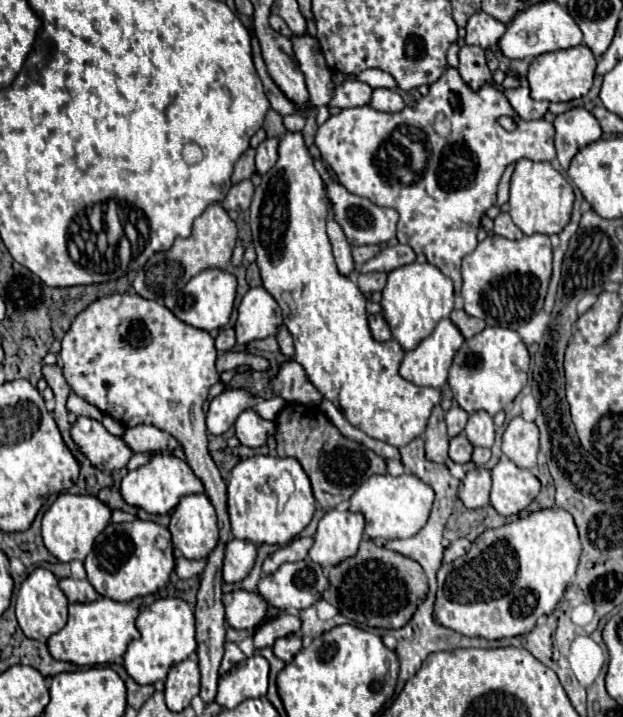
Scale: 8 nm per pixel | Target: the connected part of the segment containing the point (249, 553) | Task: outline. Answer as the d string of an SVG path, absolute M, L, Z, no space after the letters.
M230 540L226 544L226 556L224 556L224 582L240 582L248 576L256 560L256 546L248 540Z

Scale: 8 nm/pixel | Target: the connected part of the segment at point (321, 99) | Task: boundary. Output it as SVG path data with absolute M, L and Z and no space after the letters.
M310 34L292 36L290 42L292 42L292 48L294 48L294 56L298 60L298 66L304 74L304 78L306 78L310 102L318 108L316 120L318 120L318 124L324 124L330 118L326 104L328 104L330 96L334 94L334 84L332 84L332 78L330 78L332 72L330 72L326 60L324 60L320 44L314 36L310 36Z

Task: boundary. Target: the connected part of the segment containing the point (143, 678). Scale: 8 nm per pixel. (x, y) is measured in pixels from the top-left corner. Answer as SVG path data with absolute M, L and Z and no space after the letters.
M160 598L144 606L140 616L136 618L136 628L142 636L138 642L130 642L124 654L126 672L138 684L154 684L158 680L164 680L172 664L182 662L196 652L194 622L194 608L182 598Z

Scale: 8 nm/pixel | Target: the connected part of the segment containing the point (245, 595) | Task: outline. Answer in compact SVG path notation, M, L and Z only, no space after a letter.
M240 588L224 594L224 606L226 622L238 630L254 630L256 626L260 626L266 620L270 608L258 592L248 592Z

